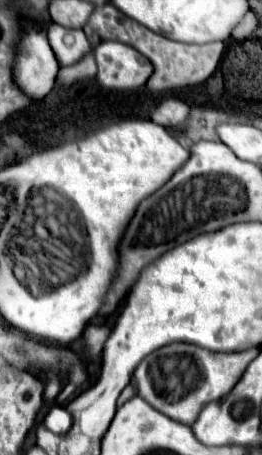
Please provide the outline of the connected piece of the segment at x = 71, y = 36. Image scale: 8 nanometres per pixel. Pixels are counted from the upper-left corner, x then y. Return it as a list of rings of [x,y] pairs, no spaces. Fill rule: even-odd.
[[[51,23],[49,27],[49,43],[55,51],[59,67],[75,65],[91,51],[91,43],[83,29],[67,29],[57,23]]]

